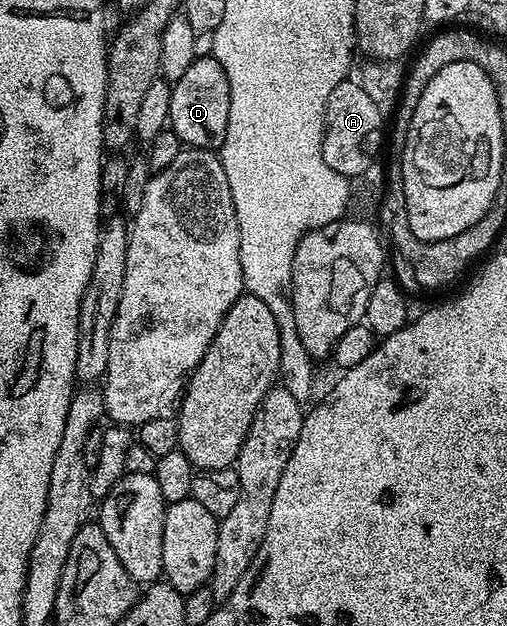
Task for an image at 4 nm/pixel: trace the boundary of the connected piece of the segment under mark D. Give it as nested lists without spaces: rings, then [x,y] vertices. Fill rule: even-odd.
[[[195,57],[192,65],[188,65],[184,77],[173,80],[168,127],[186,147],[213,151],[221,148],[228,129],[230,86],[220,61],[213,57],[202,58]]]

